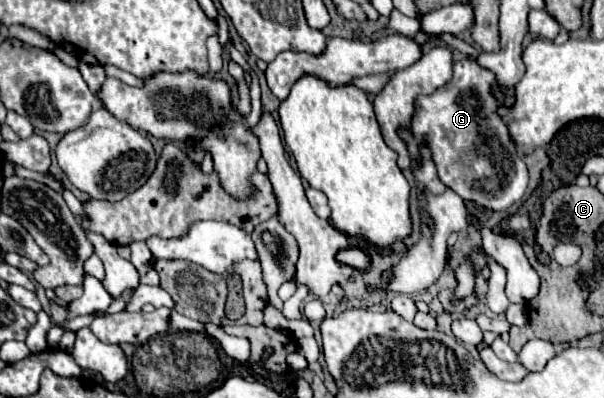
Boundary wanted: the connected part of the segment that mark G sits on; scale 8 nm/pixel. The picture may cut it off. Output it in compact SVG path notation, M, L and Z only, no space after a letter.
M463 57L455 61L451 81L439 87L433 95L427 95L427 97L421 95L417 99L411 131L417 141L425 141L433 149L433 161L437 165L439 179L447 187L459 193L461 199L465 201L475 201L481 207L503 211L523 197L527 187L527 167L509 139L507 125L495 113L497 99L491 95L493 83L495 83L495 75L491 75L491 71L487 71L485 67L479 67L479 63L473 57Z

